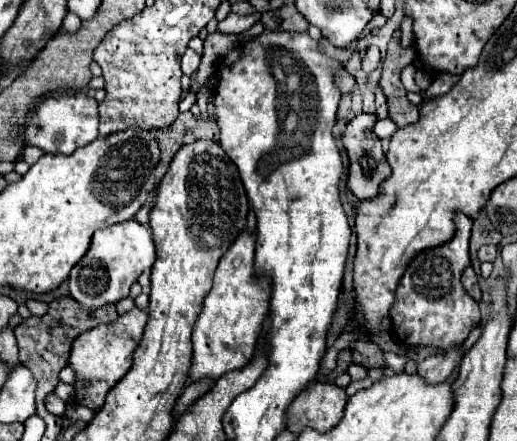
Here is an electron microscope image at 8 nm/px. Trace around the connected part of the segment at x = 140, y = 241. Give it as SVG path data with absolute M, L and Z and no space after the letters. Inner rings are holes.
M136 219L100 229L94 233L92 245L84 255L84 259L70 271L68 283L72 289L72 297L86 307L102 307L108 303L118 303L120 299L128 297L132 283L138 281L142 271L154 265L154 259L156 249L150 229L140 225Z

